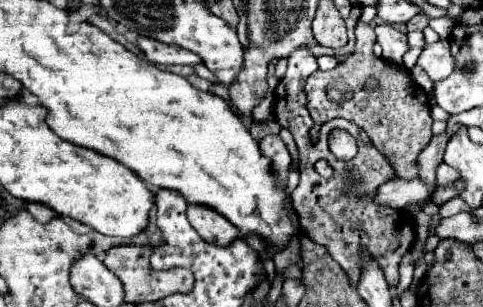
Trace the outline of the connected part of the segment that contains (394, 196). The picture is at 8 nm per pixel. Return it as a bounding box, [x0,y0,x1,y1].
[374,179,434,209]

